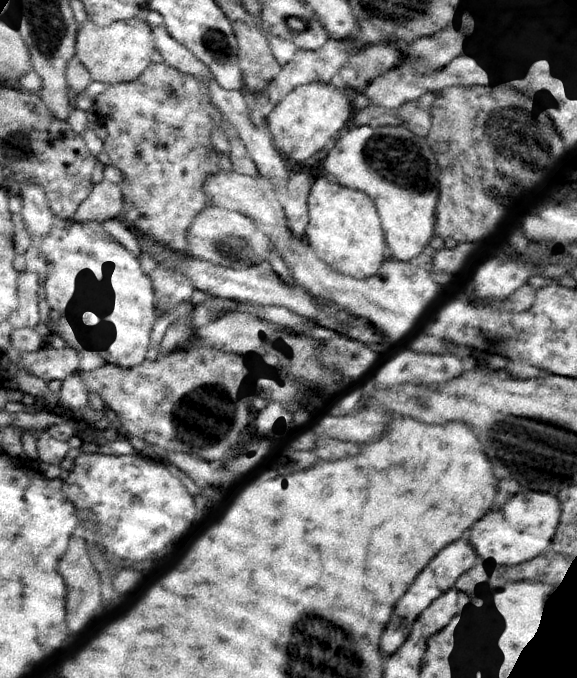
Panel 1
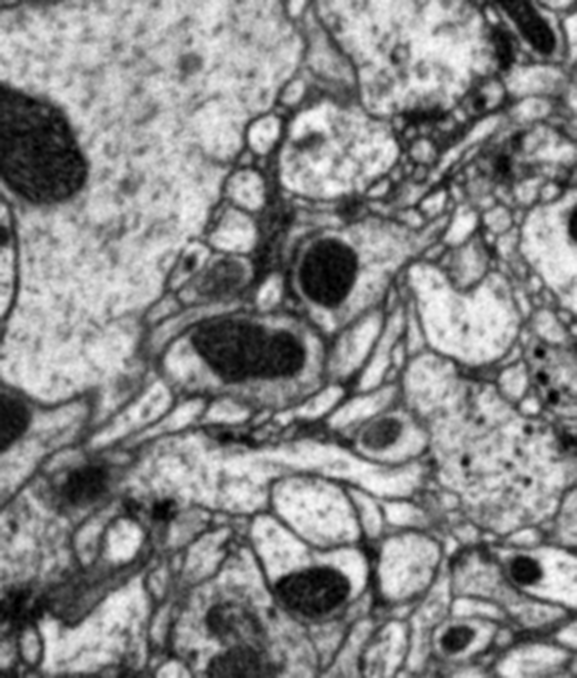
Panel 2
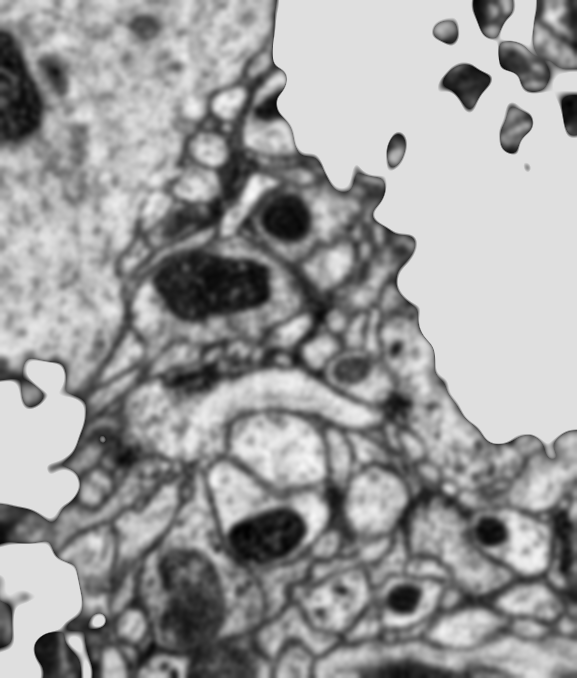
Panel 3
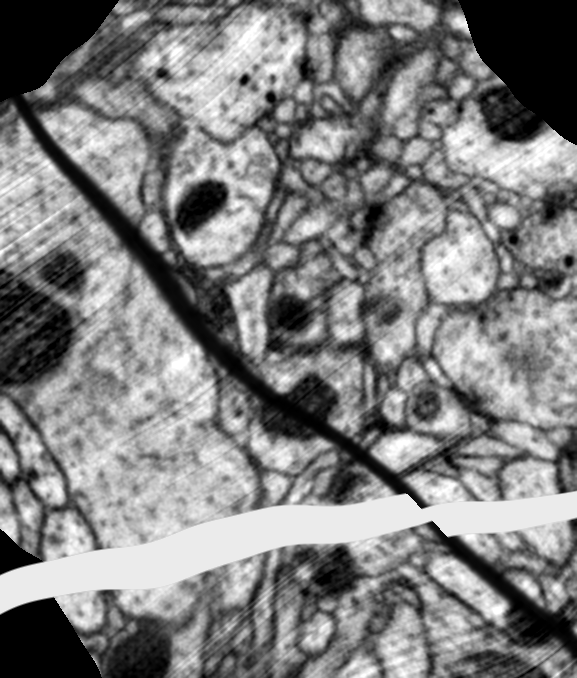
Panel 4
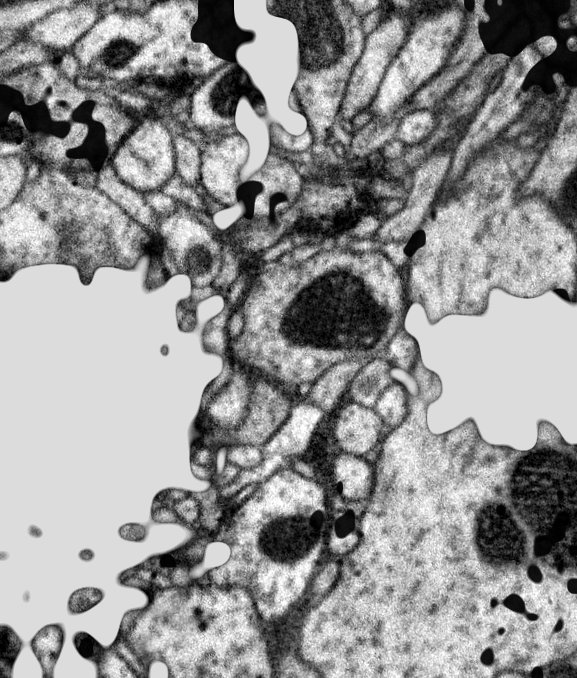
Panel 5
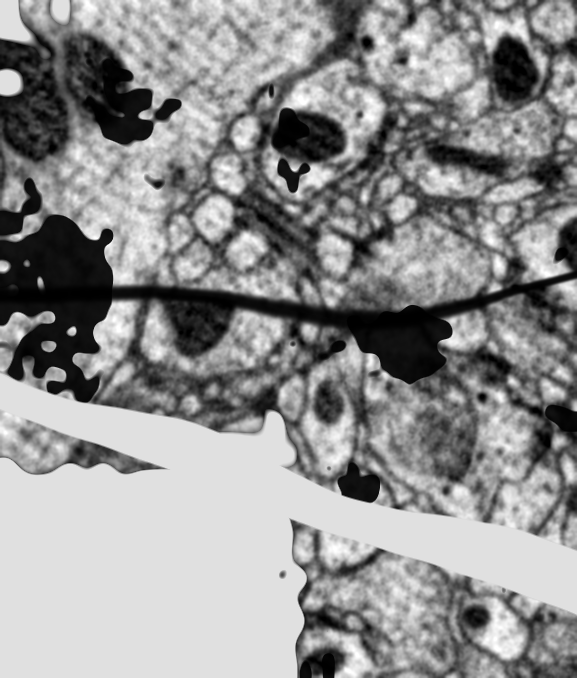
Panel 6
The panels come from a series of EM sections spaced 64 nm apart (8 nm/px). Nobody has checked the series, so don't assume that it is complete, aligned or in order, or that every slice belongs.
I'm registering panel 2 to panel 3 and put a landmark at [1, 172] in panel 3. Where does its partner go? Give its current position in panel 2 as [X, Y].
[39, 236]

